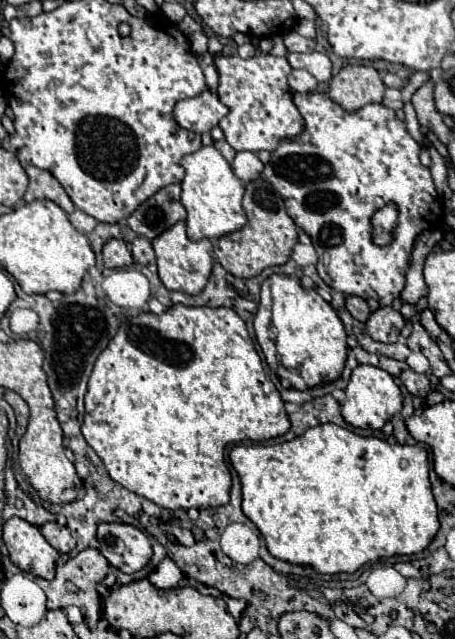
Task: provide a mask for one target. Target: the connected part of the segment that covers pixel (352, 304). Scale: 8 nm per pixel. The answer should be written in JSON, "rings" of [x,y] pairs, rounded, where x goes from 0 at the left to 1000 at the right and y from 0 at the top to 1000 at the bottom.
{"rings":[[[760,463],[760,482],[765,482],[765,488],[769,488],[782,501],[791,501],[791,504],[804,504],[804,498],[809,498],[809,491],[813,491],[804,469],[791,466],[791,463]]]}

